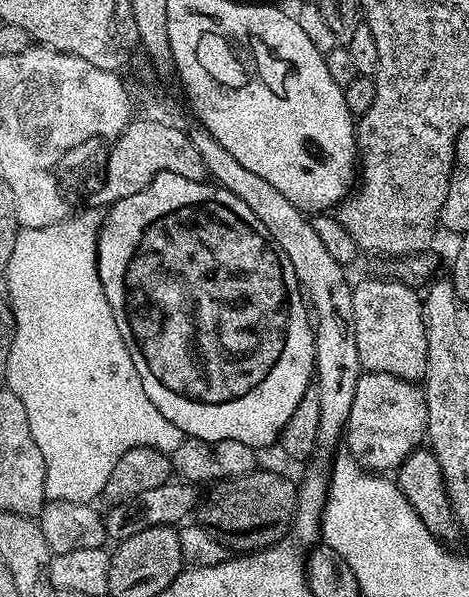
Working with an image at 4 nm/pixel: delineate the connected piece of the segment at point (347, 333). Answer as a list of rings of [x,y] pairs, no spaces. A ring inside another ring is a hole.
[[[197,125],[194,128],[194,131],[188,132],[189,140],[192,141],[199,157],[203,157],[203,165],[208,178],[227,193],[235,193],[235,197],[239,197],[239,201],[243,201],[243,205],[247,205],[247,209],[251,209],[251,213],[255,213],[255,217],[259,217],[259,221],[263,221],[263,229],[267,229],[267,233],[271,233],[271,237],[275,237],[275,245],[279,245],[279,249],[283,249],[283,253],[287,253],[287,261],[291,261],[291,269],[295,269],[295,277],[301,284],[304,298],[315,316],[313,361],[315,364],[315,385],[319,389],[317,447],[323,449],[323,447],[334,446],[333,448],[336,448],[338,446],[336,443],[342,442],[345,426],[351,417],[351,401],[355,401],[355,385],[361,380],[363,374],[363,368],[359,361],[359,349],[355,345],[353,287],[351,282],[349,283],[348,277],[345,276],[346,268],[339,261],[335,261],[331,257],[331,253],[327,253],[327,248],[324,247],[315,233],[312,218],[306,212],[291,205],[291,201],[287,201],[287,197],[283,197],[283,193],[279,193],[279,189],[274,189],[268,181],[263,181],[263,177],[258,177],[257,174],[251,173],[251,169],[239,165],[239,161],[235,161],[235,157],[231,157],[231,153],[227,153],[227,149],[223,149],[223,145],[219,145],[219,141],[215,141],[215,137],[211,137],[211,133],[206,131],[204,127]]]

